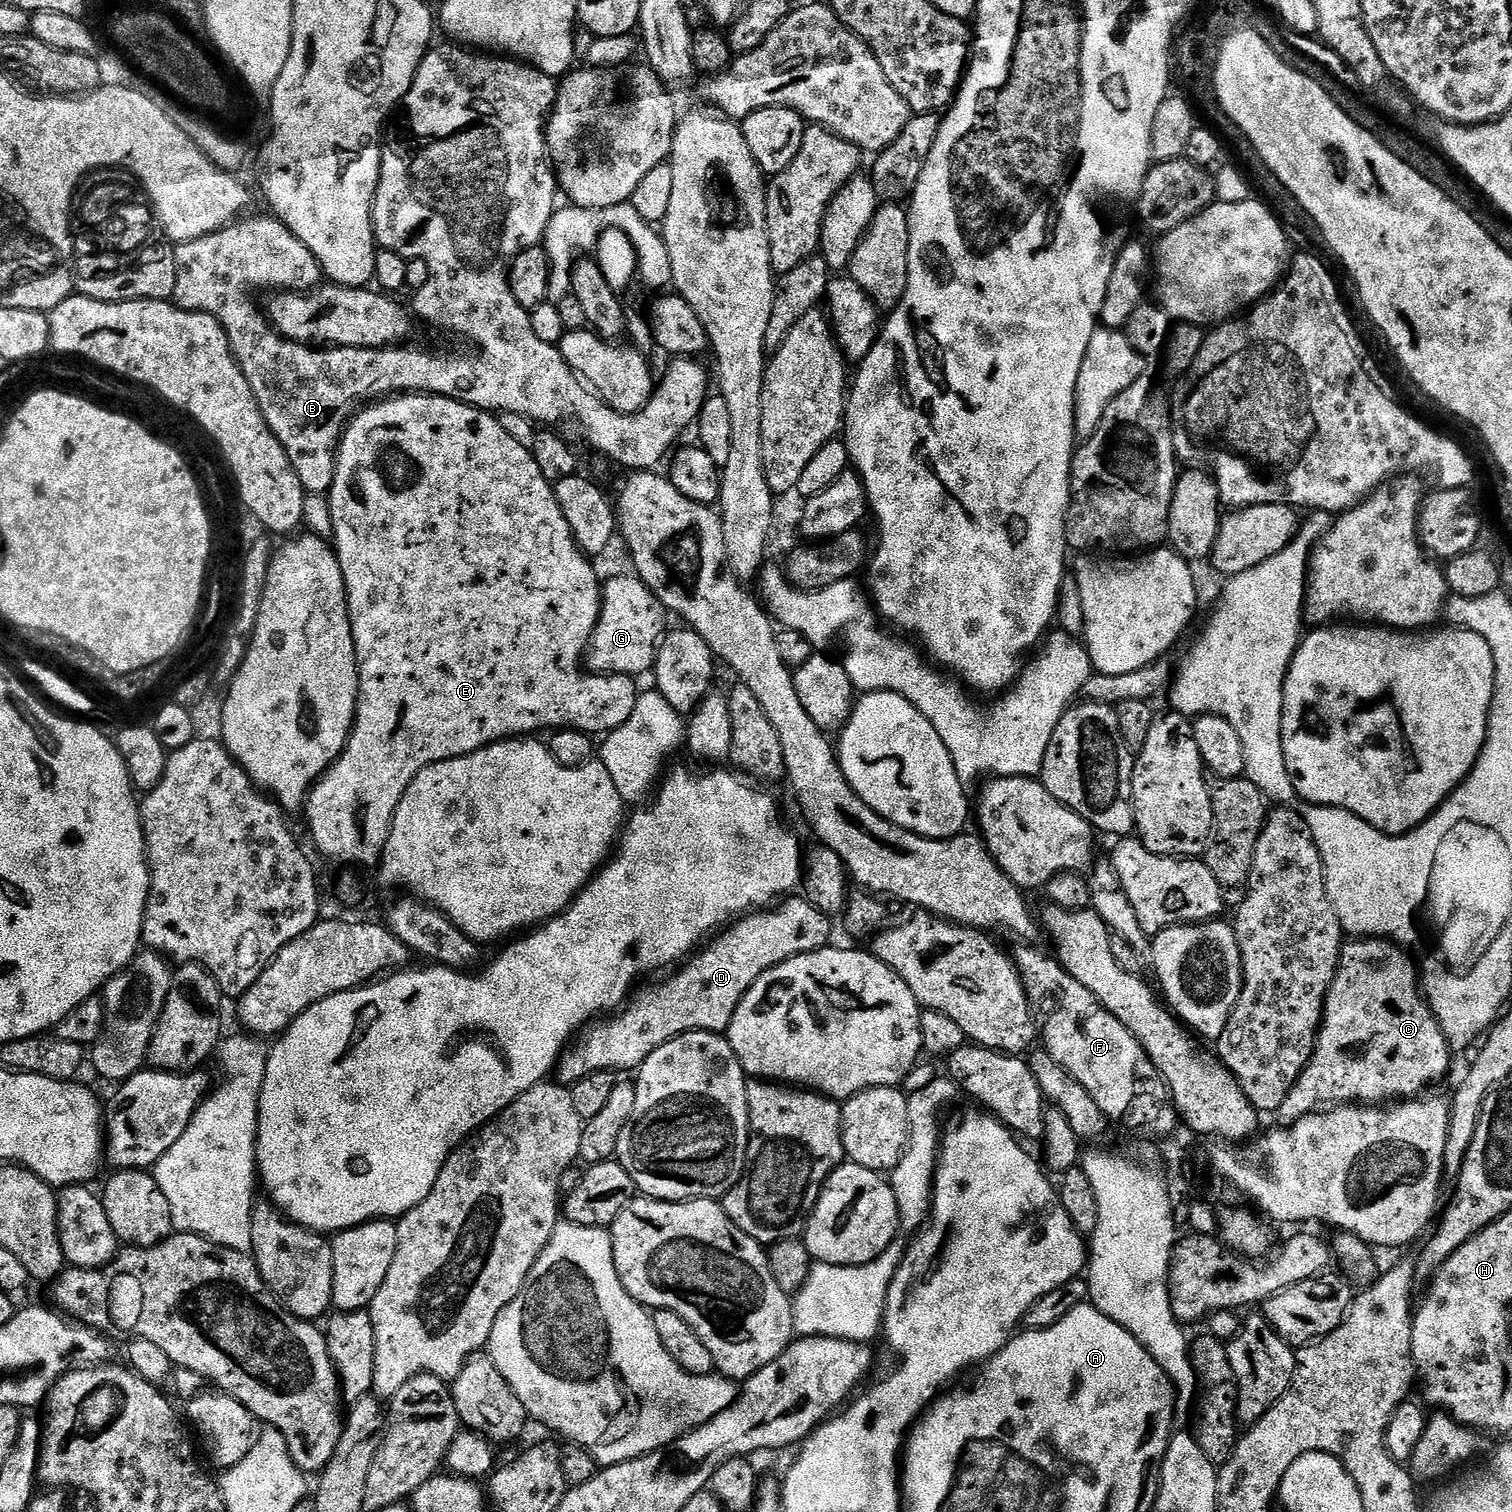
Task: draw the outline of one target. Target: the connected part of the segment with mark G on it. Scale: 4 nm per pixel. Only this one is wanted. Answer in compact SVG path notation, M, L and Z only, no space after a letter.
M635 574L629 576L612 576L602 584L600 602L600 620L596 623L594 634L588 643L586 668L592 674L611 674L614 676L631 676L640 678L643 672L651 673L656 663L656 650L665 635L664 616L666 609L661 606L651 590Z

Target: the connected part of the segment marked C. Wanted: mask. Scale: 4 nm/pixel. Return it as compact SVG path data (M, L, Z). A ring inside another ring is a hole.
M1353 939L1345 943L1340 950L1340 961L1334 974L1334 982L1326 994L1324 1003L1324 1021L1320 1024L1320 1032L1316 1035L1316 1048L1312 1052L1312 1061L1304 1067L1302 1074L1294 1082L1294 1086L1286 1094L1286 1102L1282 1102L1278 1119L1281 1125L1291 1126L1302 1119L1303 1116L1311 1116L1317 1111L1318 1106L1384 1106L1389 1102L1399 1102L1409 1098L1416 1098L1421 1095L1423 1088L1428 1088L1431 1084L1436 1084L1448 1072L1448 1067L1452 1064L1454 1053L1448 1047L1446 1038L1438 1026L1438 1022L1432 1013L1432 1007L1425 1000L1421 989L1421 977L1418 969L1412 965L1412 960L1400 949L1399 943L1391 939Z

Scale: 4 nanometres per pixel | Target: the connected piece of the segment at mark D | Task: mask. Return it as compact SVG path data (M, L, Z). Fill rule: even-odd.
M788 898L767 910L756 910L747 916L741 916L715 938L709 939L679 971L672 974L677 976L670 977L665 984L660 984L657 988L641 987L615 1014L589 1023L560 1053L554 1069L555 1079L565 1086L571 1086L589 1076L591 1072L631 1073L639 1069L640 1065L646 1062L646 1058L650 1058L650 1054L658 1050L658 1046L683 1032L727 1033L734 1018L734 1010L738 1010L750 986L758 982L758 978L767 968L778 966L795 956L829 947L833 917L822 914L822 910L808 903L807 899L792 899L796 898Z

